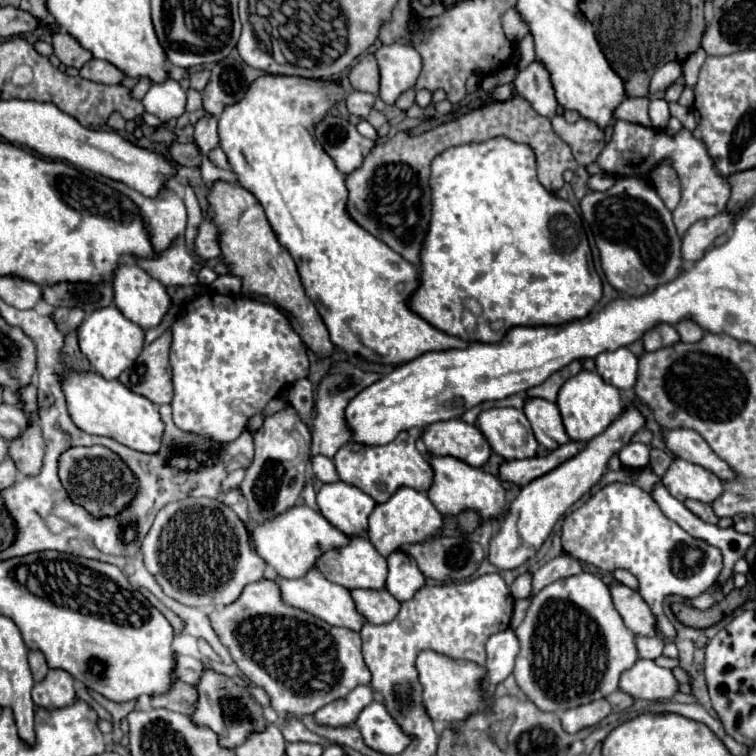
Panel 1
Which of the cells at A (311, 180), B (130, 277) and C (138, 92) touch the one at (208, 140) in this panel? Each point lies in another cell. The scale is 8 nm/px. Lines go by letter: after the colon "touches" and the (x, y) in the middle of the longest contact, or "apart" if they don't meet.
A: touches (217, 131)
B: apart
C: apart

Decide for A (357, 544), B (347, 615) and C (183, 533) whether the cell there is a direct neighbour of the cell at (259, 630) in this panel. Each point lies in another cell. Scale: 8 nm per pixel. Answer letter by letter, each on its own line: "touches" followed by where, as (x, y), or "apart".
A: apart
B: touches (309, 612)
C: touches (241, 592)

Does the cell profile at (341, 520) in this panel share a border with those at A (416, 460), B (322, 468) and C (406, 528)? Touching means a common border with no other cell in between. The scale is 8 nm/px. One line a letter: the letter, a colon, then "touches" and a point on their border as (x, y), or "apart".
A: touches (360, 489)
B: touches (329, 482)
C: touches (367, 518)

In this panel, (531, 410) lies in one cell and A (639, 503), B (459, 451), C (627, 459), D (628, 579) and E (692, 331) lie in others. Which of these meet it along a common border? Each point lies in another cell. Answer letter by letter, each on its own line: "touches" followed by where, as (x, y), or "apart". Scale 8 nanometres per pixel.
A: apart
B: apart
C: apart
D: apart
E: apart

